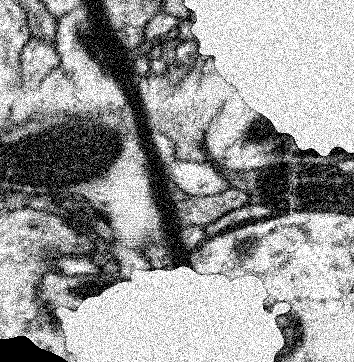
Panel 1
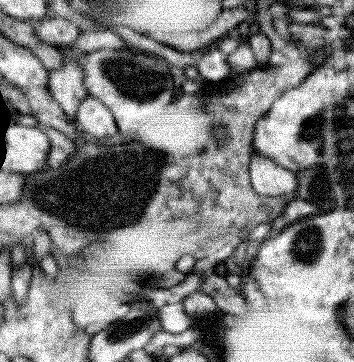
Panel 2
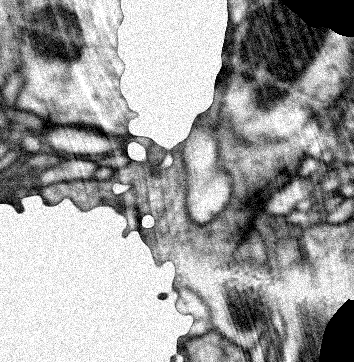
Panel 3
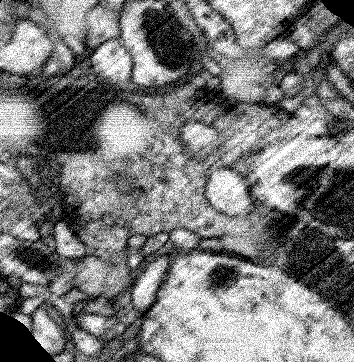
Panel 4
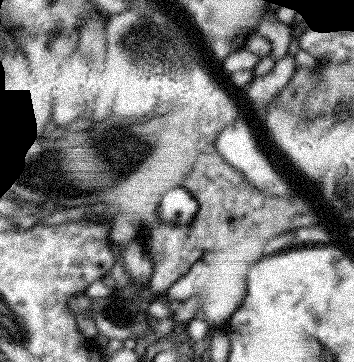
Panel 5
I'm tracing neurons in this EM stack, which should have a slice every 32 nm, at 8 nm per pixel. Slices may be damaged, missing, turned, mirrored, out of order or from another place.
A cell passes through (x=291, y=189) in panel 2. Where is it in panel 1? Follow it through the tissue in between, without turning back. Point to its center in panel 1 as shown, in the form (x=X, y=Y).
(x=200, y=179)

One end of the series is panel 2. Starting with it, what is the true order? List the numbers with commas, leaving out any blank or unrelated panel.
2, 4, 1, 3, 5

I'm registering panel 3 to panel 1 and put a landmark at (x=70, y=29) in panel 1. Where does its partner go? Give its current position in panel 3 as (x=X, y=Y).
(x=243, y=332)

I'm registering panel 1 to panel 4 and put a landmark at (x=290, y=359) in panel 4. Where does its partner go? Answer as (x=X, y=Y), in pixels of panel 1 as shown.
(x=346, y=287)

